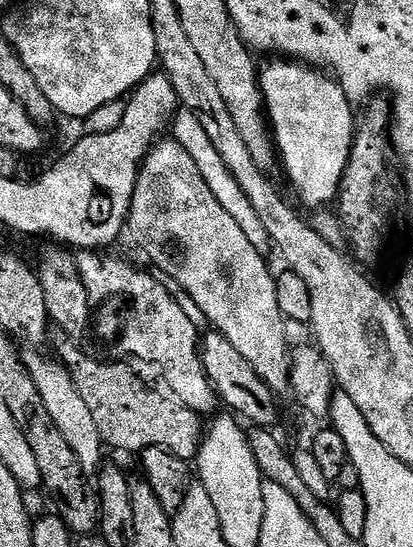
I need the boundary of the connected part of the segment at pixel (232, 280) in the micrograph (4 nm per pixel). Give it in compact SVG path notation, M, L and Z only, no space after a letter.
M165 140L151 149L149 156L141 162L129 208L128 236L133 236L134 243L145 252L146 259L154 265L152 268L162 269L166 273L164 276L197 304L198 311L217 328L214 330L225 337L231 347L243 355L243 359L247 359L253 374L274 394L280 395L289 389L291 357L285 354L287 329L285 333L286 322L277 302L274 274L269 274L269 265L261 258L264 257L262 250L256 249L247 235L243 235L243 227L239 227L239 223L223 211L215 196L209 197L210 189L204 178L198 173L196 165L190 165L193 159L185 157L185 153L177 149L178 141Z

